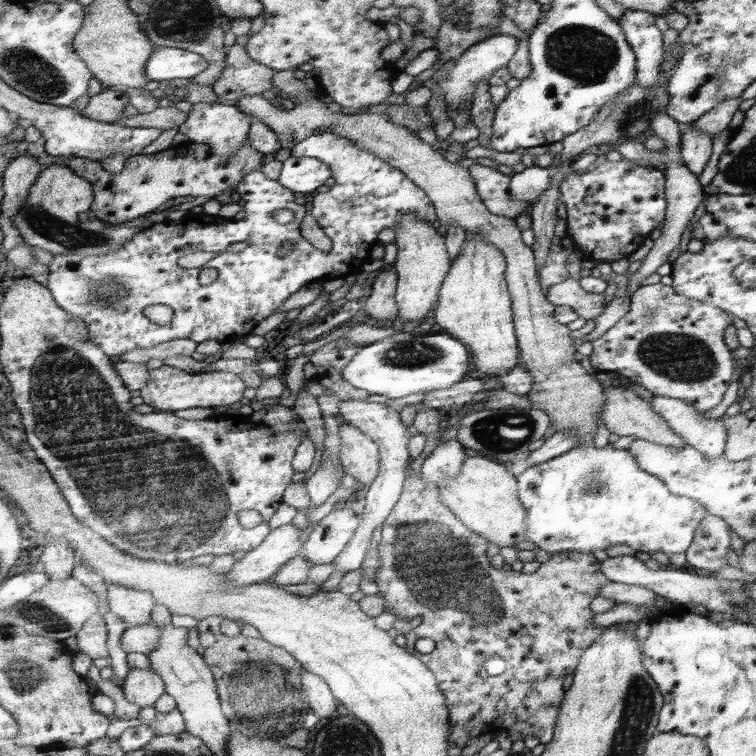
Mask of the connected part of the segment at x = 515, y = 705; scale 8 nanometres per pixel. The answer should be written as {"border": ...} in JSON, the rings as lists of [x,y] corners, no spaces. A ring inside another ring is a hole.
{"border":[[[409,464],[407,470],[406,481],[404,481],[403,491],[398,502],[394,505],[392,512],[382,524],[382,539],[380,546],[382,566],[379,572],[375,574],[375,580],[380,585],[379,594],[386,601],[385,611],[392,611],[392,614],[410,622],[414,618],[422,618],[422,622],[413,630],[410,630],[404,636],[406,637],[406,649],[410,653],[414,653],[420,661],[423,661],[428,668],[435,672],[438,678],[439,687],[443,689],[444,697],[447,700],[448,709],[451,710],[451,743],[453,746],[464,748],[466,742],[470,742],[474,736],[482,734],[496,733],[497,731],[507,731],[512,742],[516,742],[521,738],[526,739],[528,736],[539,738],[542,744],[550,743],[554,738],[555,726],[559,718],[559,708],[562,707],[562,680],[566,676],[574,672],[574,668],[579,667],[582,662],[583,653],[592,647],[603,635],[606,629],[612,629],[612,626],[606,628],[596,628],[592,622],[594,621],[594,612],[590,609],[590,602],[600,594],[600,588],[610,581],[610,578],[603,572],[602,564],[593,554],[586,552],[564,551],[553,553],[551,558],[542,563],[537,571],[532,573],[524,573],[522,571],[512,571],[494,568],[490,564],[490,558],[486,556],[486,539],[467,527],[444,504],[440,494],[440,488],[436,485],[424,483],[424,479],[419,476],[414,477],[412,474],[412,465]],[[420,638],[430,638],[436,643],[434,652],[431,654],[420,654],[417,652],[415,643]]]}

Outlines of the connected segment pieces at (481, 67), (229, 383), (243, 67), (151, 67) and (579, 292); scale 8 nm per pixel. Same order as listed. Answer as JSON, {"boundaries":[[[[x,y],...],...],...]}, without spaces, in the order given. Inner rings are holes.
{"boundaries":[[[[507,34],[488,36],[471,46],[457,58],[456,64],[447,70],[447,74],[443,78],[438,80],[441,90],[444,92],[444,100],[448,104],[449,113],[452,110],[462,108],[462,102],[471,101],[475,88],[480,81],[488,80],[499,68],[506,67],[514,56],[519,41],[517,37]]],[[[162,365],[149,372],[147,386],[142,388],[141,397],[146,404],[156,410],[176,412],[186,408],[214,408],[216,406],[231,406],[242,400],[246,385],[240,375],[229,372],[204,371],[203,373],[189,373],[172,366]]],[[[237,42],[227,47],[226,51],[222,74],[212,85],[212,90],[219,99],[236,101],[243,96],[275,89],[272,77],[277,70],[252,60],[245,47]]],[[[162,46],[148,59],[146,73],[149,81],[188,80],[200,74],[206,67],[206,60],[197,52],[183,48]]],[[[568,277],[566,281],[550,286],[547,299],[555,306],[571,306],[580,317],[586,320],[600,316],[606,308],[606,296],[604,294],[590,294],[580,287],[580,282]]]]}

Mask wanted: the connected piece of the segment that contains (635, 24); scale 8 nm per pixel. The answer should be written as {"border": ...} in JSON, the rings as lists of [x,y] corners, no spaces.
{"border":[[[627,10],[618,20],[635,52],[635,80],[652,94],[659,89],[657,80],[664,56],[664,34],[656,27],[656,18],[651,12]]]}

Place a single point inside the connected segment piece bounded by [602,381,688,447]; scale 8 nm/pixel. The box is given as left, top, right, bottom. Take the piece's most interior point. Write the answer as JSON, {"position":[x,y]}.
{"position":[626,414]}

